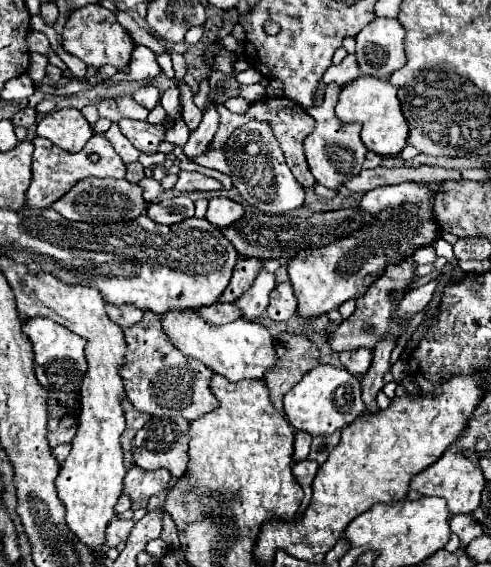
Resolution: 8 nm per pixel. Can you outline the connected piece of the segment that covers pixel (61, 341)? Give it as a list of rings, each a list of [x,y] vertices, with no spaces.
[[[30,318],[24,324],[24,334],[30,338],[34,346],[34,370],[38,382],[50,392],[74,392],[80,388],[82,378],[88,370],[86,362],[86,340],[56,324],[50,318]]]

